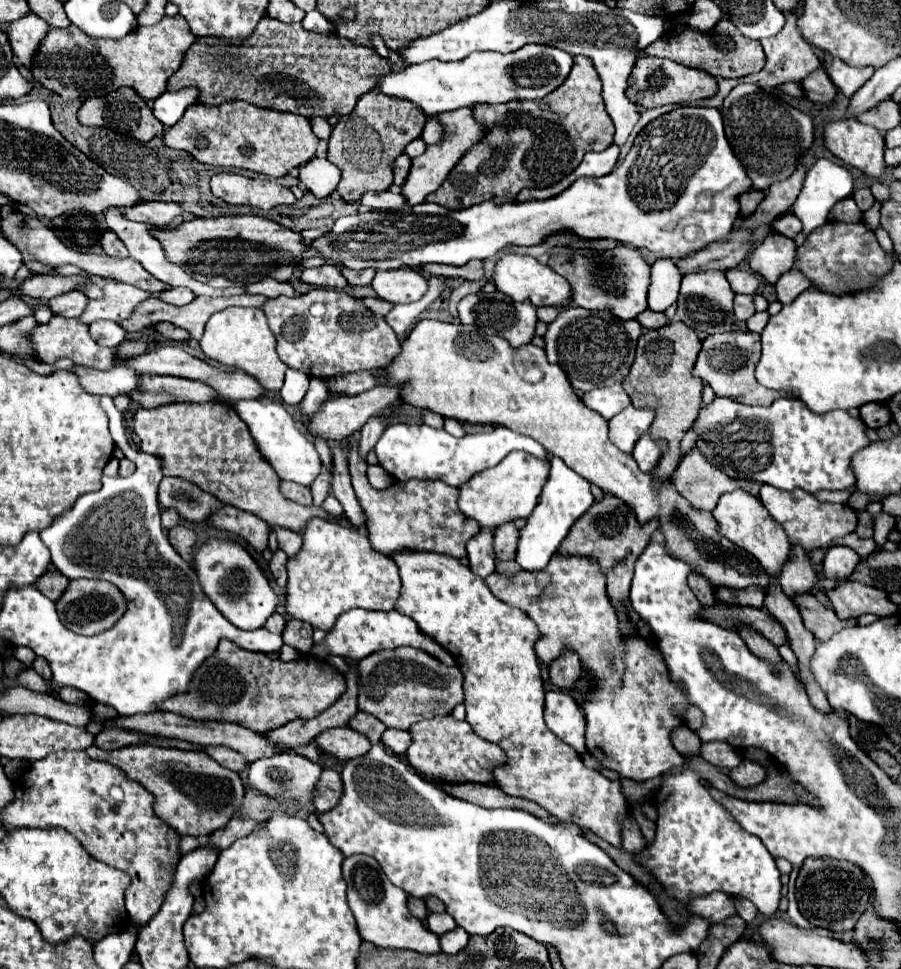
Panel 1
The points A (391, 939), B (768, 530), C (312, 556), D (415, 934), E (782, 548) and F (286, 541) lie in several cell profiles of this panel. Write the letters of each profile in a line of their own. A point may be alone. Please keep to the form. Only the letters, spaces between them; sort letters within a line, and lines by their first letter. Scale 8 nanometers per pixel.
A D
B E
C
F

